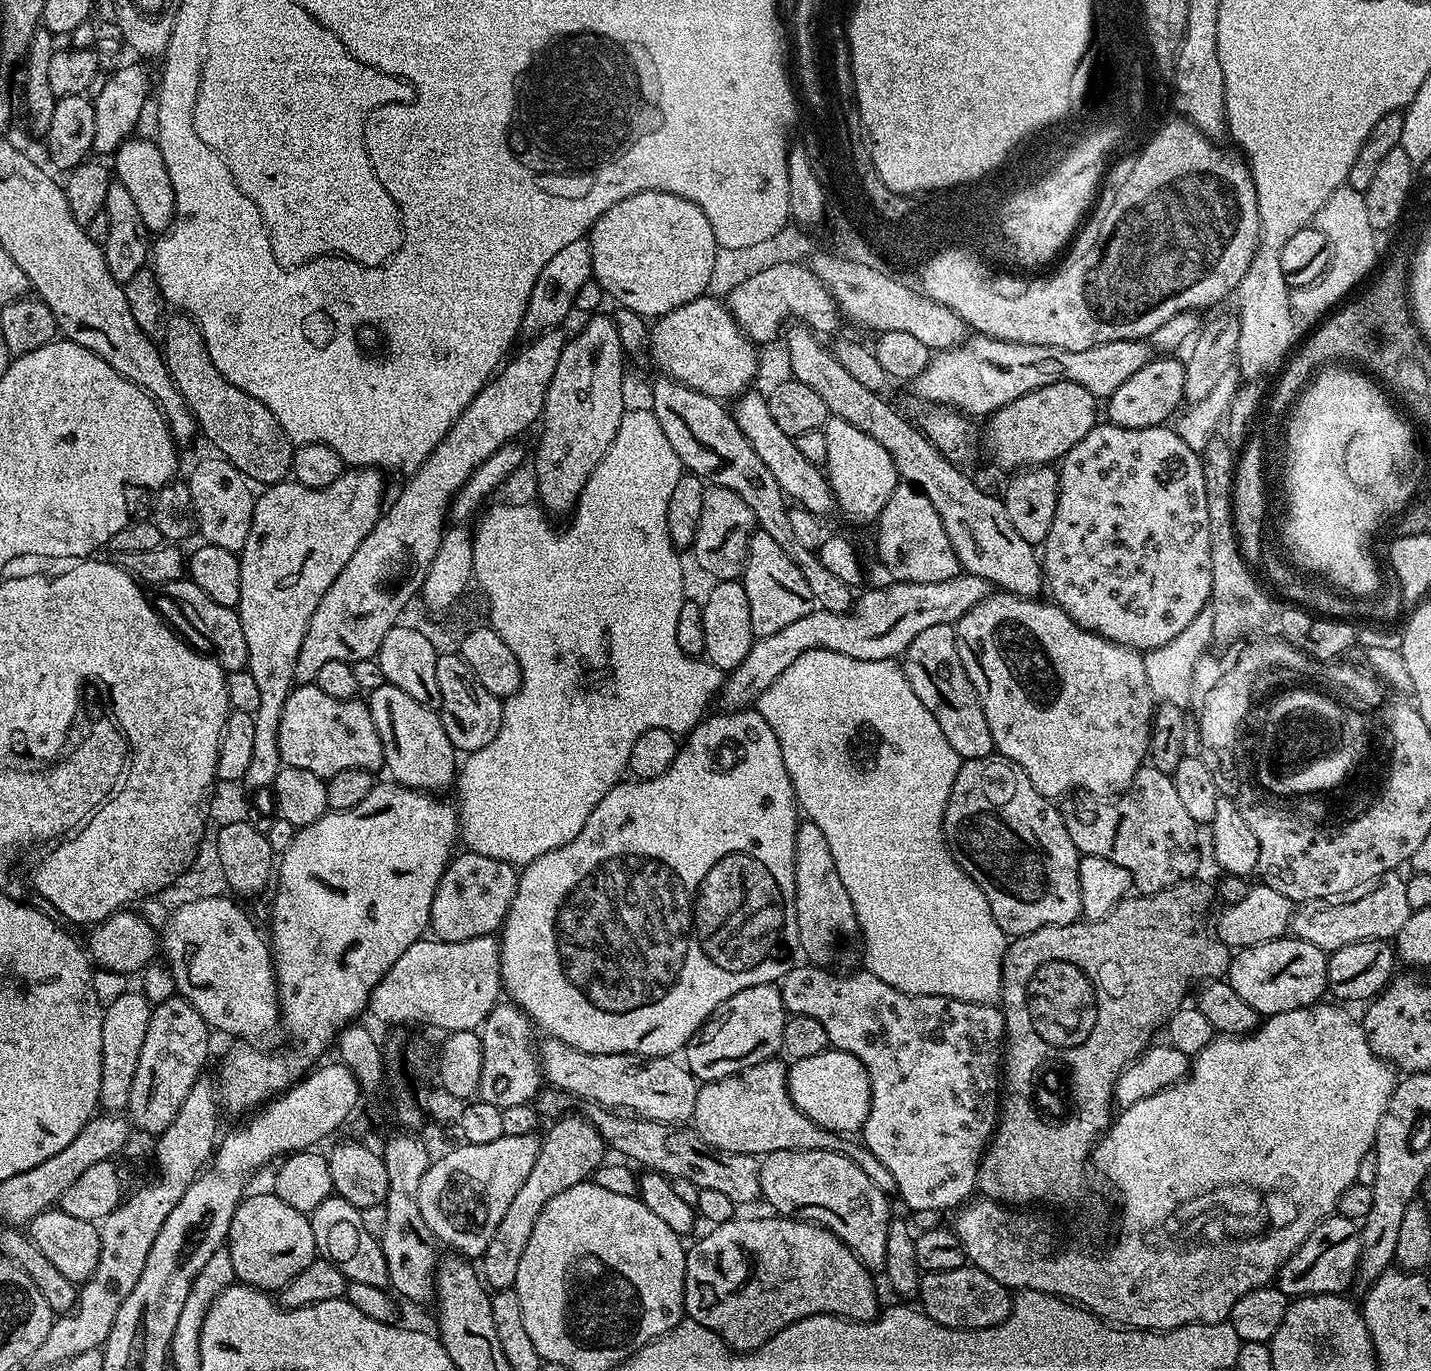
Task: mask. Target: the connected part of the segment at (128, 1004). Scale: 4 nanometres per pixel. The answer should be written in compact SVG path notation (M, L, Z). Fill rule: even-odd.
M129 990L107 1005L102 1018L102 1076L99 1107L108 1114L120 1114L130 1102L130 1085L134 1070L138 1070L138 1054L142 1054L142 1041L150 1030L153 1005L148 1003L143 991Z

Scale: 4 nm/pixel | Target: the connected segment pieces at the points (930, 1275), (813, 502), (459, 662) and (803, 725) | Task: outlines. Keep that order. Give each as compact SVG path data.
M971 1266L926 1272L920 1277L919 1307L929 1320L953 1330L996 1328L1012 1313L1013 1293L1002 1282Z
M745 391L735 401L737 404L736 408L734 407L734 415L738 422L738 430L742 430L742 434L746 434L746 442L750 442L750 446L754 446L754 454L758 454L758 458L762 458L762 463L766 465L766 470L770 470L770 474L774 474L774 479L789 501L795 502L808 512L813 512L815 516L827 517L827 512L833 511L834 497L832 487L828 485L825 469L821 465L809 462L799 452L795 439L785 434L774 423L774 417L770 415L767 395L763 391L752 391Z
M441 651L437 655L434 671L440 691L440 721L446 730L446 738L450 738L457 753L477 752L482 750L482 746L490 746L502 726L504 706L501 697L490 694L490 690L478 682L474 670L470 670L470 666L466 666L466 662L455 651Z
M811 648L800 658L794 658L794 662L790 662L790 666L778 674L776 681L756 697L754 708L762 714L762 718L766 718L766 726L770 726L770 730L774 730L774 738L778 738L782 762L786 762L786 774L790 774L797 805L802 809L803 815L812 820L818 830L822 830L826 843L830 846L830 854L834 854L838 878L842 878L842 886L846 886L850 902L854 902L860 923L867 971L882 978L882 982L894 986L894 990L902 990L906 994L949 996L975 1004L999 1001L1000 980L1004 977L1004 953L1010 943L1009 937L998 926L990 910L990 902L986 902L986 894L982 894L974 878L970 878L970 874L958 866L950 854L948 843L944 841L946 806L950 802L950 790L954 790L954 778L958 778L962 761L954 746L946 742L946 734L942 734L938 722L934 722L934 714L930 714L930 710L918 702L918 694L914 694L914 686L910 686L903 667L896 660L859 660L838 654L834 650Z

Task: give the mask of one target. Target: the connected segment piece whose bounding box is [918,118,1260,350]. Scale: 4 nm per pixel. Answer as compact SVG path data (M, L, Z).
M1175 118L1169 122L1165 128L1160 128L1157 132L1153 131L1148 136L1146 143L1135 153L1127 162L1129 164L1122 164L1126 162L1120 162L1116 165L1116 172L1109 171L1107 175L1103 177L1102 187L1098 192L1098 199L1095 201L1094 207L1088 212L1086 219L1080 224L1078 231L1073 236L1071 243L1068 244L1066 251L1063 253L1062 259L1059 261L1060 269L1057 270L1053 276L1048 276L1043 280L1042 275L1036 274L1031 278L1033 280L1027 280L1027 275L1016 274L1020 276L1011 276L1008 272L984 272L984 264L980 261L981 253L979 251L971 252L968 248L948 248L945 252L940 250L933 251L931 255L923 261L920 274L918 272L918 280L920 276L919 287L922 289L925 296L929 296L934 302L942 302L942 306L950 306L950 310L954 310L954 314L958 314L964 319L964 323L968 325L969 329L973 333L981 336L993 336L999 340L1009 340L1010 342L1022 342L1023 344L1034 344L1036 346L1058 346L1062 350L1090 350L1090 346L1098 346L1102 342L1118 342L1119 340L1144 340L1145 338L1151 338L1154 334L1154 330L1158 330L1158 326L1162 326L1162 322L1166 322L1170 318L1174 318L1174 314L1179 312L1190 312L1193 310L1205 310L1211 304L1219 302L1223 296L1231 297L1235 293L1236 288L1242 282L1242 278L1246 274L1246 270L1250 266L1250 262L1254 258L1254 250L1258 246L1258 234L1260 233L1260 223L1258 222L1258 194L1254 190L1254 182L1252 181L1252 172L1248 168L1248 161L1244 159L1243 155L1237 154L1235 151L1227 152L1224 148L1219 148L1221 145L1217 141L1209 140L1208 137L1202 135L1201 132L1191 122L1183 118Z

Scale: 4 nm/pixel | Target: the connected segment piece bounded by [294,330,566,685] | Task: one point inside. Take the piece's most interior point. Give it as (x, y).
(386, 572)

